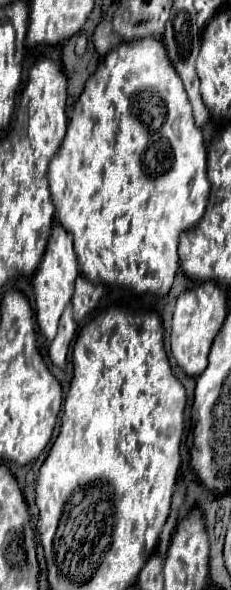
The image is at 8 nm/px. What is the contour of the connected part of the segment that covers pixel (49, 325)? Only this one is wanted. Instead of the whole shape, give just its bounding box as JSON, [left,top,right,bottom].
[33,225,79,341]

